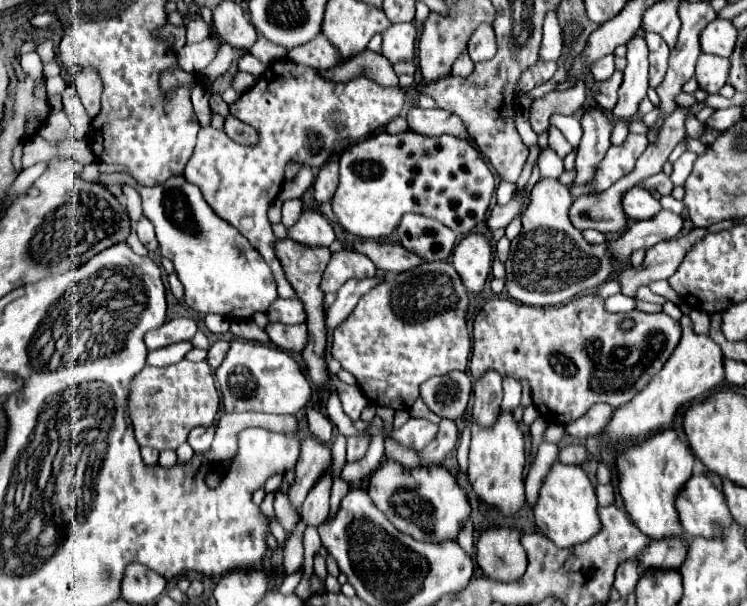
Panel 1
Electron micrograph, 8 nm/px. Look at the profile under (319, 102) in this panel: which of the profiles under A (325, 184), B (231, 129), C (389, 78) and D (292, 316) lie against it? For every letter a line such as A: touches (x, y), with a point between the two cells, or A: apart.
A: touches (326, 162)
B: touches (247, 124)
C: touches (354, 78)
D: touches (286, 297)

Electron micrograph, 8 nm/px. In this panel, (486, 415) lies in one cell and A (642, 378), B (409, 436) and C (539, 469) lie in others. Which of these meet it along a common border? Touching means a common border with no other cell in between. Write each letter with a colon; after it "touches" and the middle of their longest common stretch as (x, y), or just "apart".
A: touches (487, 371)
B: apart
C: apart

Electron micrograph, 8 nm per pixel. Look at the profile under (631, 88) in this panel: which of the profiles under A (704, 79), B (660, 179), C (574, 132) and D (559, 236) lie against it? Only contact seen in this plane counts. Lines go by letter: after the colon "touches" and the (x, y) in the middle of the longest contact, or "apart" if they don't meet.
A: apart
B: apart
C: apart
D: apart

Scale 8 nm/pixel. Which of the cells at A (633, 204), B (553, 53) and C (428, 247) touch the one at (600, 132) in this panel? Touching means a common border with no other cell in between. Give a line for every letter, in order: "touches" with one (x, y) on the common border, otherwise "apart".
A: apart
B: apart
C: apart

